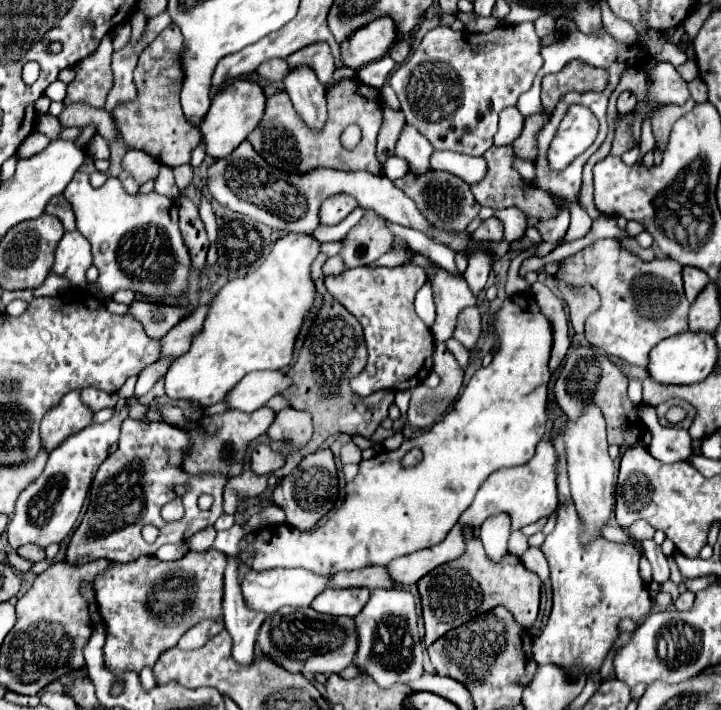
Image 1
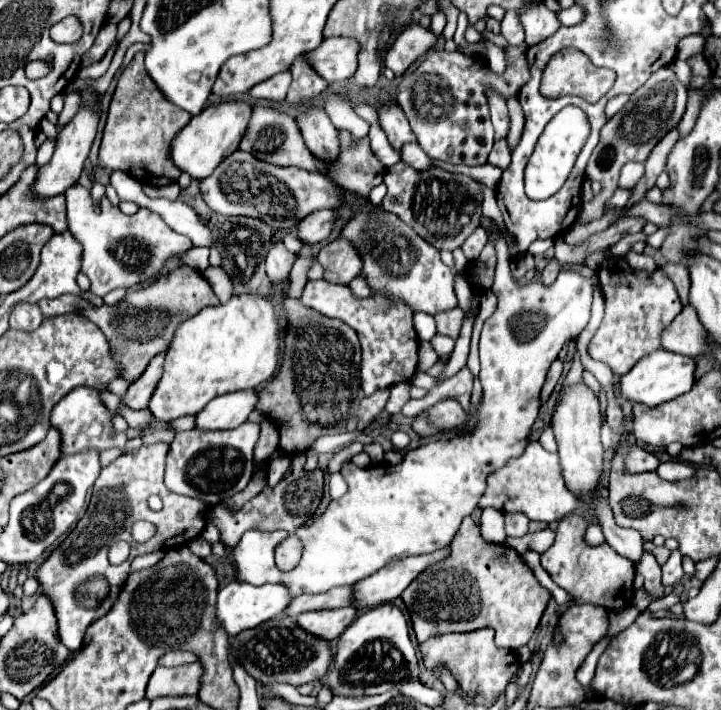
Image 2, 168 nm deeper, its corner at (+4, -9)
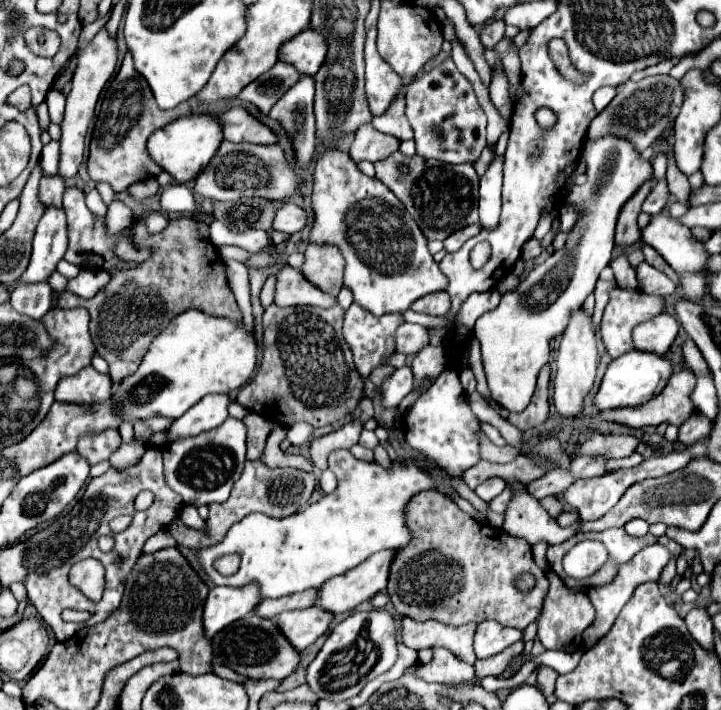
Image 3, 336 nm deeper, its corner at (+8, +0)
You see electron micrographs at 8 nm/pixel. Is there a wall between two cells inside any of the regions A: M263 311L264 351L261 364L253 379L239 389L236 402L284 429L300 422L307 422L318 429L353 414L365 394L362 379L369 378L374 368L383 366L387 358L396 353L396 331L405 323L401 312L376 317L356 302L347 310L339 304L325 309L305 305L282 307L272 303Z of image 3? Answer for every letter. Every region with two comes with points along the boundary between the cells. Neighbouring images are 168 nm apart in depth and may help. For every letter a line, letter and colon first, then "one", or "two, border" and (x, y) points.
A: two, border (345, 310), (342, 332), (352, 352), (355, 369), (362, 378)

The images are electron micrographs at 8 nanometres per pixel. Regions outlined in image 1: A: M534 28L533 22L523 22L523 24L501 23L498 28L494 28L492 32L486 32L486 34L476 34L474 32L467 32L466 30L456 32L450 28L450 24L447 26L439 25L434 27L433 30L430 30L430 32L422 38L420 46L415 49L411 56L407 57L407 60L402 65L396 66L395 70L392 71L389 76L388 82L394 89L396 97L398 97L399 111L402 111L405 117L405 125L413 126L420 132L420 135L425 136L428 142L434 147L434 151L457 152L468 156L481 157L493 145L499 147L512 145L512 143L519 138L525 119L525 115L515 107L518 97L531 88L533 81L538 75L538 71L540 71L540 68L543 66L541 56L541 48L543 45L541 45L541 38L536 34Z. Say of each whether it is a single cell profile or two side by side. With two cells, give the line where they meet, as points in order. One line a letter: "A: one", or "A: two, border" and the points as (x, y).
A: two, border (514, 107), (505, 107), (498, 114), (498, 123), (492, 139), (493, 144)

